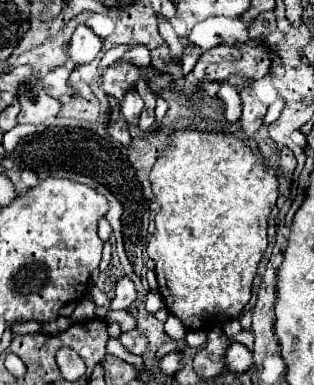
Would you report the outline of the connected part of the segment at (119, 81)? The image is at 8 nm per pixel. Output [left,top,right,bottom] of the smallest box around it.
[102,62,140,100]

